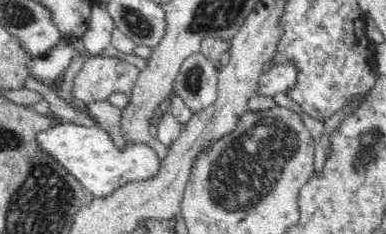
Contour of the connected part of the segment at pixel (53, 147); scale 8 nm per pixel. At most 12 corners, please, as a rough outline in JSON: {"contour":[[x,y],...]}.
{"contour":[[54,121],[37,145],[105,197],[161,166],[146,143],[122,149],[100,127]]}

